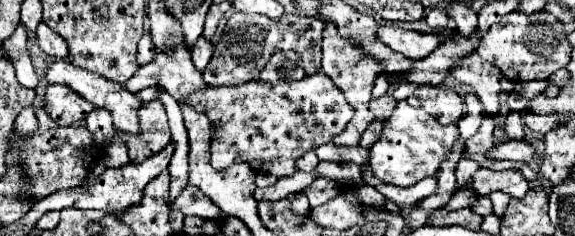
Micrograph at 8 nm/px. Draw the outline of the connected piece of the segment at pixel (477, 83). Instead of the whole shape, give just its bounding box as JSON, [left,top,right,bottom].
[449,52,501,116]

